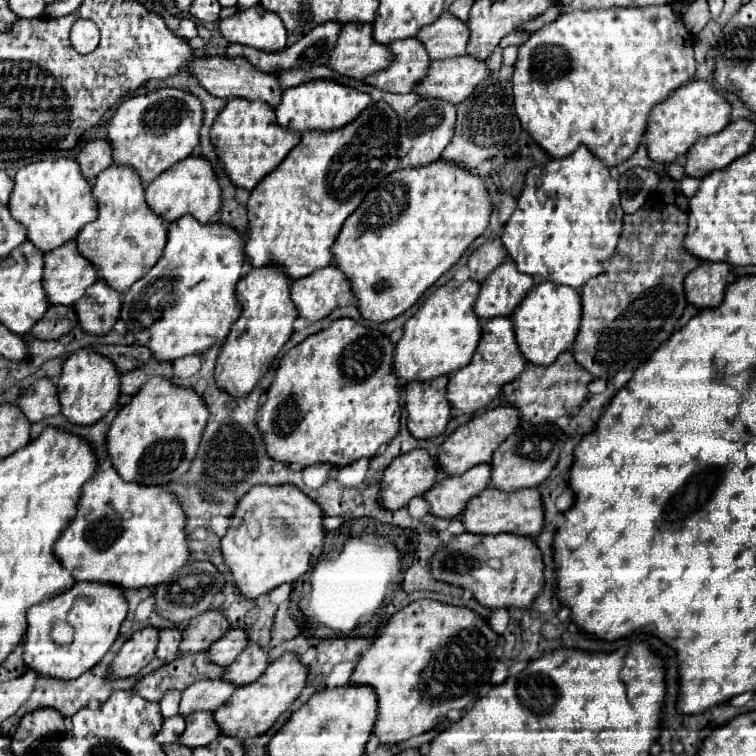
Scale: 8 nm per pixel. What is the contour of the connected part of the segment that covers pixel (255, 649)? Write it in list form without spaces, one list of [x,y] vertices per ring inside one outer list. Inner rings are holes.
[[[248,644],[244,652],[226,668],[224,680],[234,682],[236,686],[250,684],[268,668],[268,654],[258,644]]]

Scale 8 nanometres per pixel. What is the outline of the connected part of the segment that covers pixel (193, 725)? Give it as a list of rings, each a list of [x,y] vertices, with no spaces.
[[[194,712],[186,718],[186,730],[182,732],[182,738],[178,742],[190,748],[206,746],[220,736],[218,730],[220,726],[216,724],[212,712]]]

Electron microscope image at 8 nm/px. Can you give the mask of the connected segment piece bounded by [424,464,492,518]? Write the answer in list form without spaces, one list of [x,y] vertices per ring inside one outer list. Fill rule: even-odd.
[[[478,464],[460,476],[446,476],[432,486],[424,498],[432,506],[432,514],[440,518],[458,518],[468,500],[488,488],[492,476],[490,464]]]

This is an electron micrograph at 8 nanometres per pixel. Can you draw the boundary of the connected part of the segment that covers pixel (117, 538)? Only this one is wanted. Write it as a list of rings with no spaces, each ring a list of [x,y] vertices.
[[[102,466],[82,488],[78,504],[74,522],[62,532],[56,546],[58,560],[76,580],[110,582],[124,590],[158,586],[186,564],[190,556],[186,512],[176,494],[170,494],[164,486],[124,482],[114,466]]]

